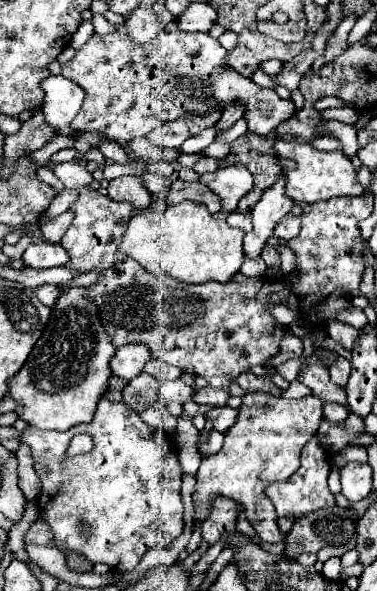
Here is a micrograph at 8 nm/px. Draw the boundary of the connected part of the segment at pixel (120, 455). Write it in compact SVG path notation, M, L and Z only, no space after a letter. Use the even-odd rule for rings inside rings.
M102 398L92 422L78 424L66 432L38 430L28 426L20 440L32 448L36 458L36 472L42 484L38 506L44 518L48 518L58 548L82 552L92 564L104 562L118 572L130 572L138 566L146 550L154 546L170 546L172 540L182 534L184 504L180 498L182 466L178 454L170 448L166 434L146 424L124 402L110 402L108 398ZM76 434L90 434L94 438L94 448L88 454L70 457L64 462L70 440Z

